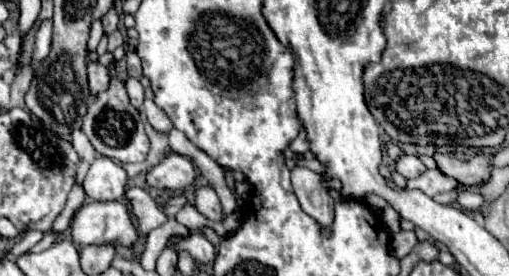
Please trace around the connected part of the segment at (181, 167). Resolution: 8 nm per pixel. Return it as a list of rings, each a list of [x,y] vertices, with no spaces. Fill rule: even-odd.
[[[169,153],[159,165],[147,173],[147,183],[159,189],[183,191],[195,181],[195,165],[189,157]]]

